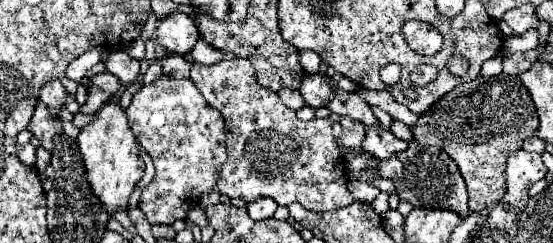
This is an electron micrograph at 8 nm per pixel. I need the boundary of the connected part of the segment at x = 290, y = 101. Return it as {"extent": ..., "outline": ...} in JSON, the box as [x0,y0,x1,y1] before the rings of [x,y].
{"extent":[278,89,306,111],"outline":[[[282,89],[282,91],[278,93],[278,97],[282,99],[282,103],[284,103],[286,107],[290,107],[290,109],[294,109],[294,111],[298,111],[298,109],[306,107],[306,103],[304,103],[304,99],[302,99],[300,91],[292,91],[292,89]]]}

